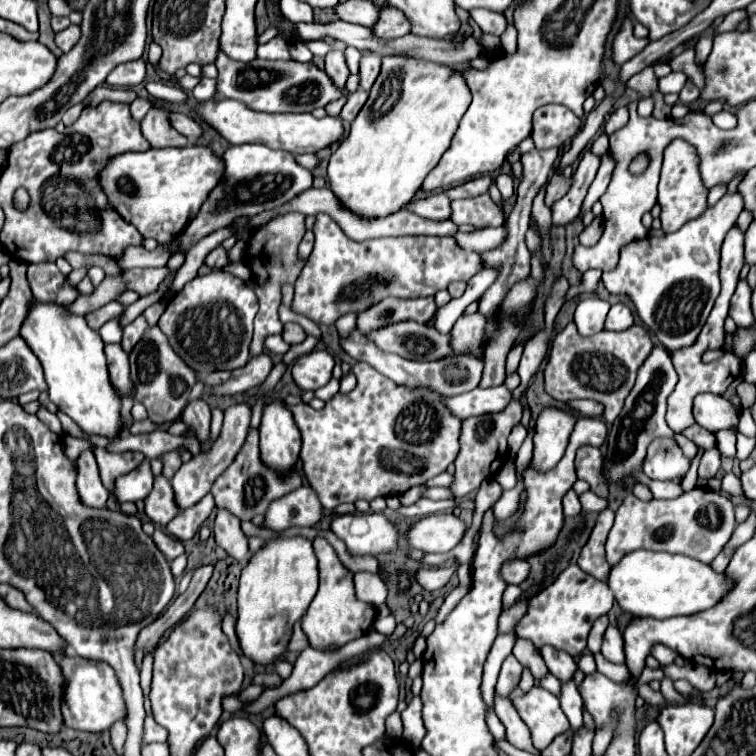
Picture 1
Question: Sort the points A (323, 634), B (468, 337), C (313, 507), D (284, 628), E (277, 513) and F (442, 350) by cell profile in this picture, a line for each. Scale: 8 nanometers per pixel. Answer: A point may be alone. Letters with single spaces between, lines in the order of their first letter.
A
B
C E
D
F

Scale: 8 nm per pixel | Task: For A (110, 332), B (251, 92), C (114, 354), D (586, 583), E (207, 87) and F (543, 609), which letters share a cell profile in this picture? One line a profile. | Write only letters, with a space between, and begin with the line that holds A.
A
B
C
D F
E

